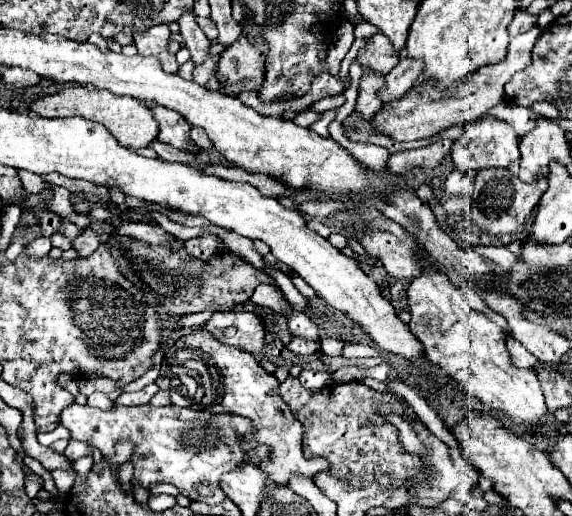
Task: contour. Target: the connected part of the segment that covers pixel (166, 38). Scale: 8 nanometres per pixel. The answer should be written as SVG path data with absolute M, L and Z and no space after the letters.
M166 24L162 26L152 26L150 30L144 30L144 32L138 32L134 34L134 46L138 48L138 54L140 56L156 56L162 64L162 68L170 74L176 74L176 70L180 68L178 62L176 62L176 56L170 54L166 50L170 42L170 30Z

